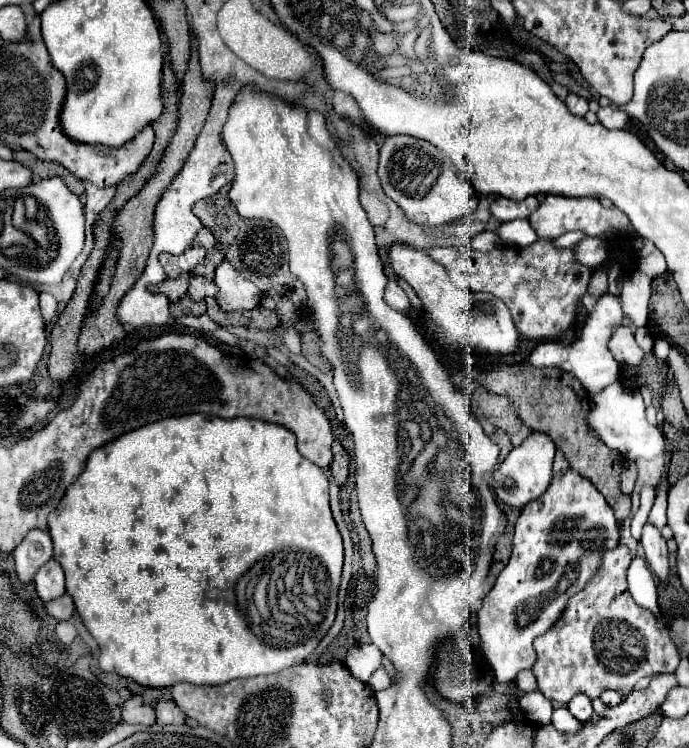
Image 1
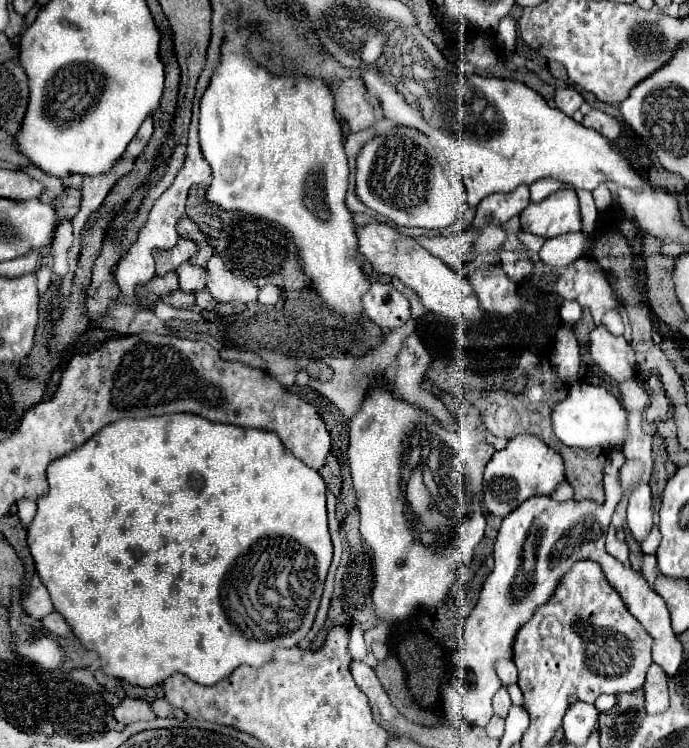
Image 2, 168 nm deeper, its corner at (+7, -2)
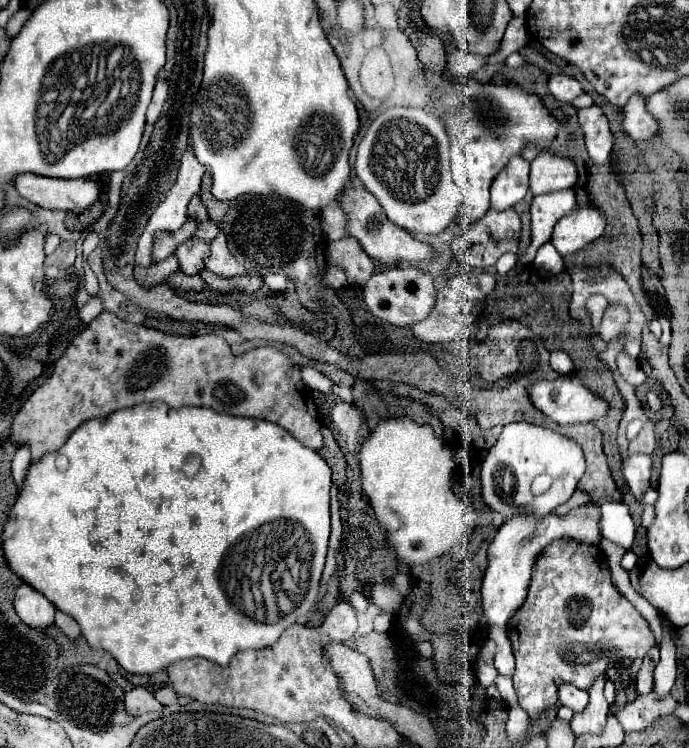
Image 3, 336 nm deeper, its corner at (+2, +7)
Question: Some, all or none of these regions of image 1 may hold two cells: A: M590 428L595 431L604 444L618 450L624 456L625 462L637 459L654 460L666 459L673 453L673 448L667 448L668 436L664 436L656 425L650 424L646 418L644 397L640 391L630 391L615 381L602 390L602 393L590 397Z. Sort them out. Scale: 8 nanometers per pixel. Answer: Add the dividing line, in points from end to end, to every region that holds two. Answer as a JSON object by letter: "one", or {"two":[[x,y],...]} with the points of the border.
{"A":"one"}

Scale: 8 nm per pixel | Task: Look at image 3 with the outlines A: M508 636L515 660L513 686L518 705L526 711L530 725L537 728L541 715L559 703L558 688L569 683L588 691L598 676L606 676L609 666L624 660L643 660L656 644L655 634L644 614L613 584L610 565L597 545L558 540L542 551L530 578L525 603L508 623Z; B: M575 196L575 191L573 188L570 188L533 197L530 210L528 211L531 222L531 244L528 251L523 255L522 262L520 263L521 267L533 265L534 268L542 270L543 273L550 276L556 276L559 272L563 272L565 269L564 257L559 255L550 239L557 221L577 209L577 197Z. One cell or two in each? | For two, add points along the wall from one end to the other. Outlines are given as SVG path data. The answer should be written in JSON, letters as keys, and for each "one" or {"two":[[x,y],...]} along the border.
{"A":"one","B":{"two":[[549,242],[545,242],[535,252],[533,264]]}}

